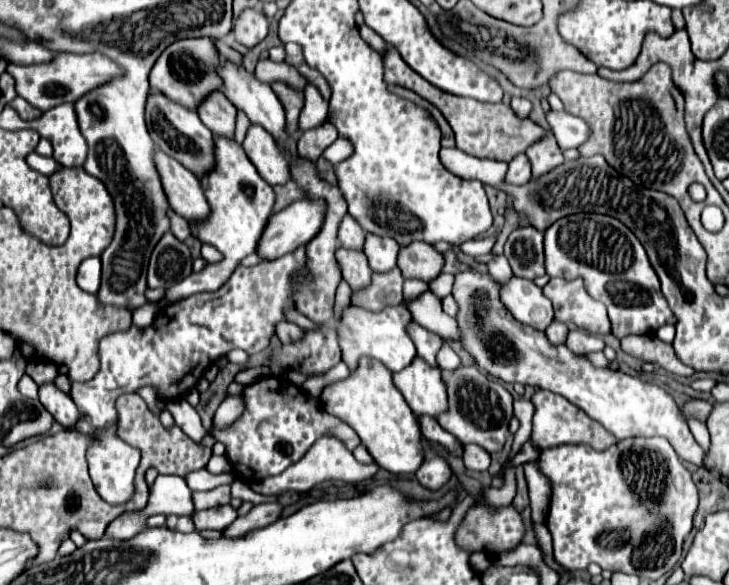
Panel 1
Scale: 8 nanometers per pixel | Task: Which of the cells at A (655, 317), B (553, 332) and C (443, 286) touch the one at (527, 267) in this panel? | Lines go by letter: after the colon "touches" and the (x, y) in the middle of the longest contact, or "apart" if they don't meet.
A: touches (544, 253)
B: apart
C: apart

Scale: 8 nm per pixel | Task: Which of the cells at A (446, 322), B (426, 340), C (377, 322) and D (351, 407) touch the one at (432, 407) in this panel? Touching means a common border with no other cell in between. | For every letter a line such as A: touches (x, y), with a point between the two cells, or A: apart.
A: apart
B: touches (427, 362)
C: touches (406, 366)
D: touches (403, 396)

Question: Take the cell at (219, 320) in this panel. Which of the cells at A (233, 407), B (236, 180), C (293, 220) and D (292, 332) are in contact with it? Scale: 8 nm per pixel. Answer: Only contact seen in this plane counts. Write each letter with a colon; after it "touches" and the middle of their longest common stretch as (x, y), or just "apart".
A: apart
B: touches (204, 291)
C: touches (284, 254)
D: touches (275, 327)

